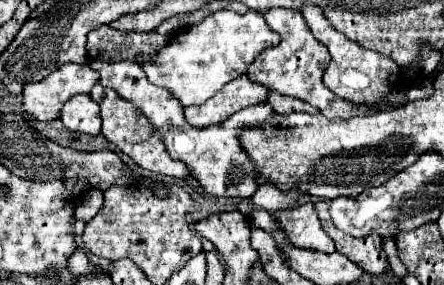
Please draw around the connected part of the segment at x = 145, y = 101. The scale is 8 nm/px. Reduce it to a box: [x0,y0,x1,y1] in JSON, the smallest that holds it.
[89,60,275,198]

